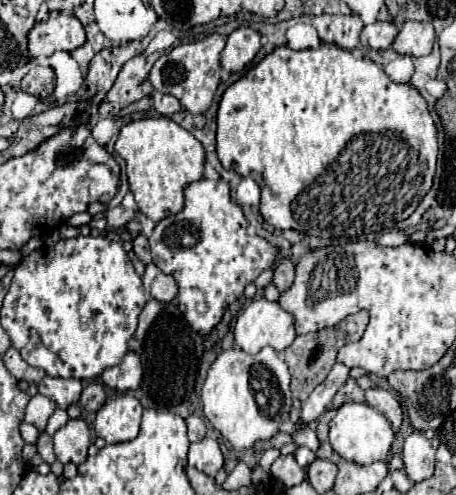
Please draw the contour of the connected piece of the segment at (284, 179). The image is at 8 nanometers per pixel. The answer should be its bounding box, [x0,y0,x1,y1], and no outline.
[216,42,438,238]

